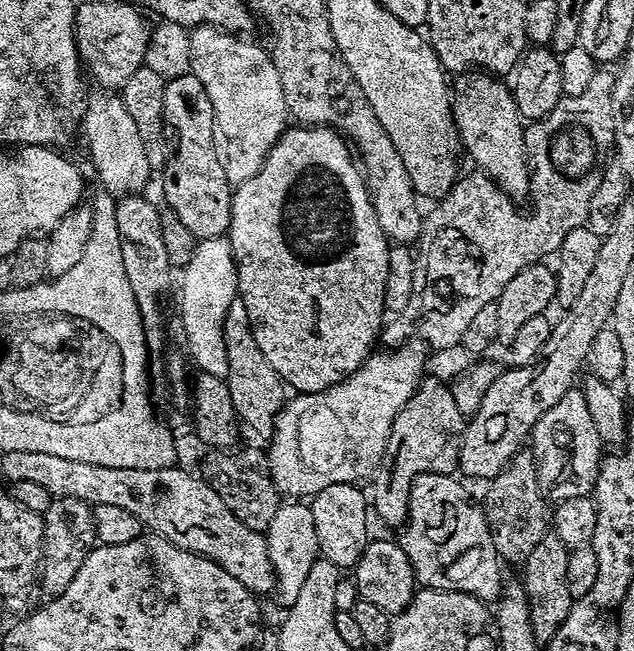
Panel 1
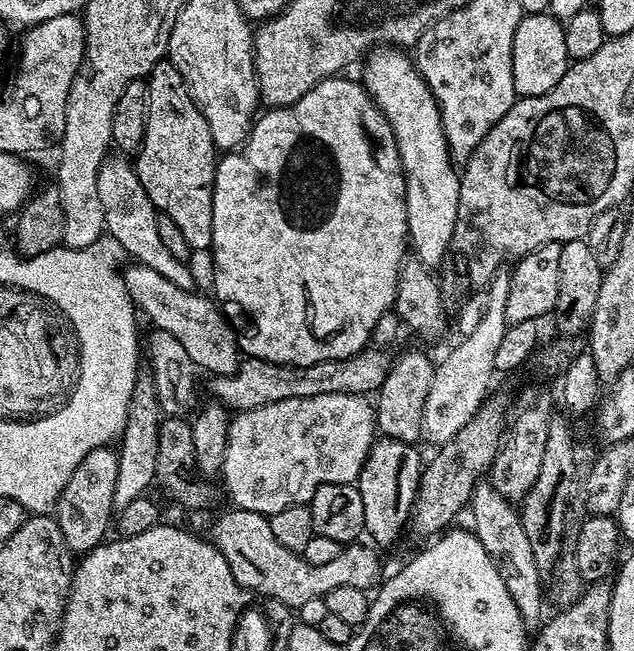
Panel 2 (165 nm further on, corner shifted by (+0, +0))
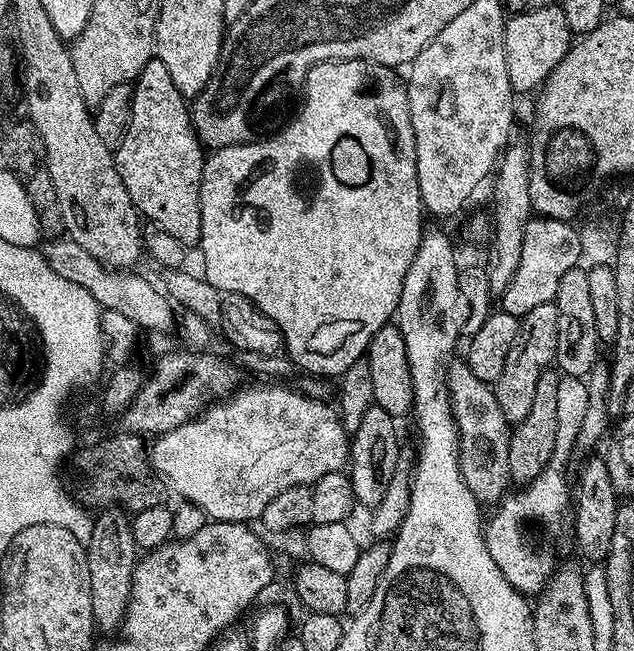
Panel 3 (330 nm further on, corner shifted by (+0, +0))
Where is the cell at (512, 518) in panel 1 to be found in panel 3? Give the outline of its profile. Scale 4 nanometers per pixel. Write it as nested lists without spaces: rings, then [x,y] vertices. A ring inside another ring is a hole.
[[[555,303],[543,304],[530,310],[530,314],[520,317],[518,338],[514,346],[510,346],[510,354],[506,354],[506,362],[502,366],[502,374],[498,374],[494,385],[498,406],[502,406],[502,414],[509,425],[515,426],[522,418],[526,418],[530,402],[534,402],[534,386],[538,386],[540,375],[553,367],[557,346],[558,310]]]

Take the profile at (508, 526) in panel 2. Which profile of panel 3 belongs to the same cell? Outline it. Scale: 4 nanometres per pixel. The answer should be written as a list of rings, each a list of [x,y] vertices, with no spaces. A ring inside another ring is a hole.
[[[453,359],[448,366],[448,397],[460,439],[460,473],[474,498],[488,506],[505,495],[508,475],[508,438],[510,425],[498,406],[493,385],[477,378],[463,359]]]

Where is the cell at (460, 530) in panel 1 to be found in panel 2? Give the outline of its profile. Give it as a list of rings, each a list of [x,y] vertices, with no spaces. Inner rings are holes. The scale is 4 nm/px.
[[[380,438],[375,441],[360,471],[358,487],[362,494],[362,507],[366,522],[364,531],[373,545],[392,544],[405,531],[416,504],[416,491],[420,485],[422,459],[419,447],[397,440]]]

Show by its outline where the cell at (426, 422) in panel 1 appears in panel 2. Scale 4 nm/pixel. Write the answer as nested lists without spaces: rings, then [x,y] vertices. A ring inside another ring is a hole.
[[[404,352],[391,361],[386,378],[374,396],[376,426],[381,437],[407,444],[416,444],[421,439],[422,410],[433,378],[434,360],[424,352]]]

